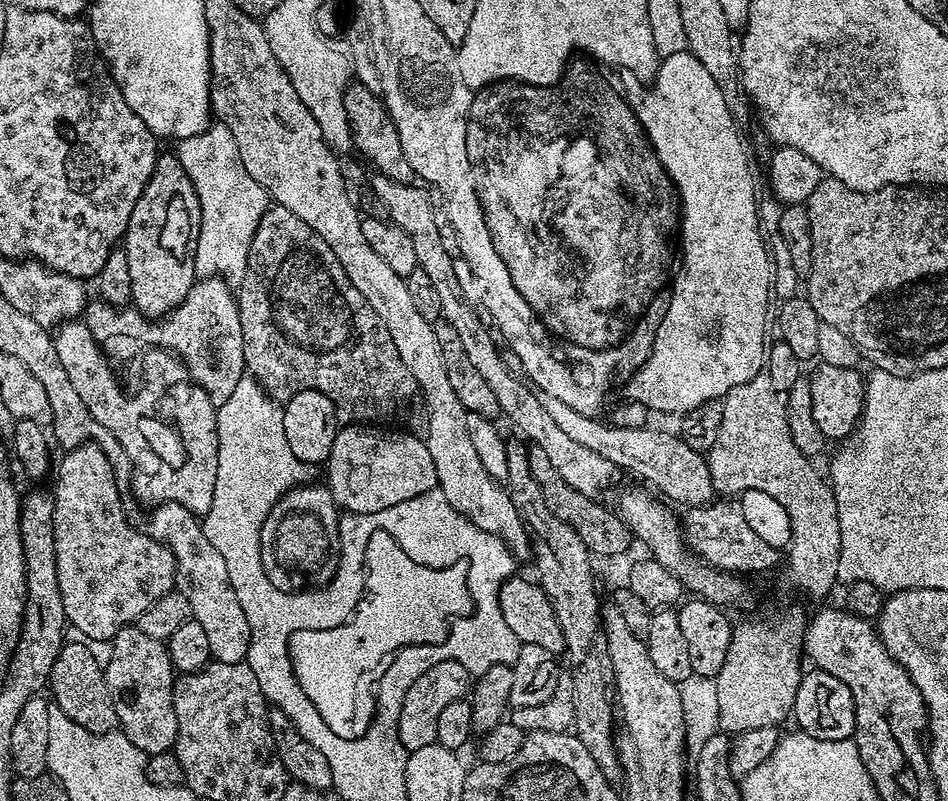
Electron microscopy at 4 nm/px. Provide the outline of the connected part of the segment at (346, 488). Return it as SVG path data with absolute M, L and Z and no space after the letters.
M345 424L337 431L332 456L326 462L328 468L328 492L338 507L349 512L377 512L398 506L418 494L426 494L437 487L434 458L430 458L427 443L419 435L403 430L385 430L367 424Z

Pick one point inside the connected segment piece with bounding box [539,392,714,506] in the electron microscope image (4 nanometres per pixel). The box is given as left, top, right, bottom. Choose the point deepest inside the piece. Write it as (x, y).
(660, 458)

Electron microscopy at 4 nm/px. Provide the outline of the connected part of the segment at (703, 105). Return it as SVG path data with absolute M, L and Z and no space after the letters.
M686 51L661 59L655 84L653 92L645 96L629 95L627 102L680 193L682 259L670 288L669 309L647 353L648 361L635 369L622 390L631 403L643 404L649 413L683 414L694 410L694 406L702 406L702 402L721 399L734 390L734 386L742 386L742 382L750 382L750 378L765 371L764 319L768 316L768 292L770 296L774 288L774 273L765 237L760 237L756 184L752 181L752 168L740 141L741 129L726 106L718 82L714 82L698 58Z

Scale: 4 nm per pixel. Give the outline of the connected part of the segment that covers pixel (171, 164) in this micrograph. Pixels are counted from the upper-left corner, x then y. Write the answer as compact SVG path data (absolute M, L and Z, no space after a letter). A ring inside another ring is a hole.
M175 154L157 155L154 174L146 190L142 190L134 206L134 214L130 214L130 222L122 241L126 258L130 261L130 278L134 289L132 304L148 319L159 321L173 312L188 297L196 283L196 251L201 218L200 199L194 190L194 182L190 182L190 174L182 170L180 160Z

